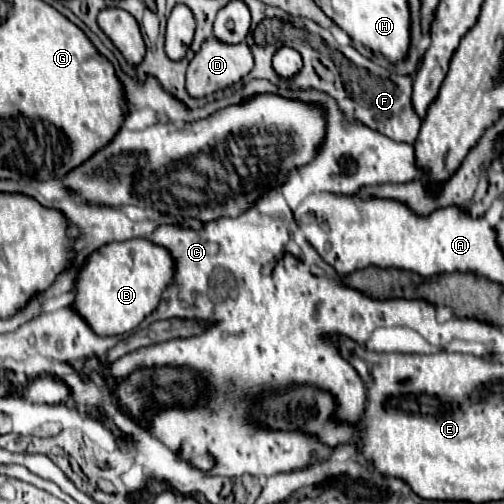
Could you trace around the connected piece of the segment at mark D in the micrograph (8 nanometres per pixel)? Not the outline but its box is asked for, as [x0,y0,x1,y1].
[186,37,254,99]

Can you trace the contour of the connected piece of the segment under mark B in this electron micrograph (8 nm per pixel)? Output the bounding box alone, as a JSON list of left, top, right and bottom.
[70,239,174,335]

